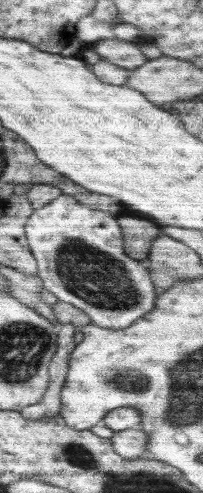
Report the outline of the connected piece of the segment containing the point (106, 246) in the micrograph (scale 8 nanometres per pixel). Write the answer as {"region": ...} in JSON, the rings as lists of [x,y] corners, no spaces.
{"region":[[[62,194],[59,198],[56,198],[52,202],[48,202],[46,206],[34,210],[34,213],[28,218],[28,221],[25,225],[25,235],[27,241],[30,245],[31,253],[34,255],[34,258],[37,260],[37,276],[40,276],[42,279],[42,287],[45,291],[50,292],[55,298],[58,298],[58,301],[71,304],[76,308],[82,310],[86,313],[86,316],[90,318],[91,322],[100,328],[118,330],[126,328],[136,320],[144,317],[146,313],[149,313],[154,305],[156,305],[156,292],[155,288],[152,285],[152,276],[148,272],[145,262],[140,260],[134,260],[130,258],[123,248],[123,236],[121,234],[121,229],[119,223],[117,222],[117,216],[103,212],[103,210],[94,210],[92,207],[86,206],[69,195]]]}

